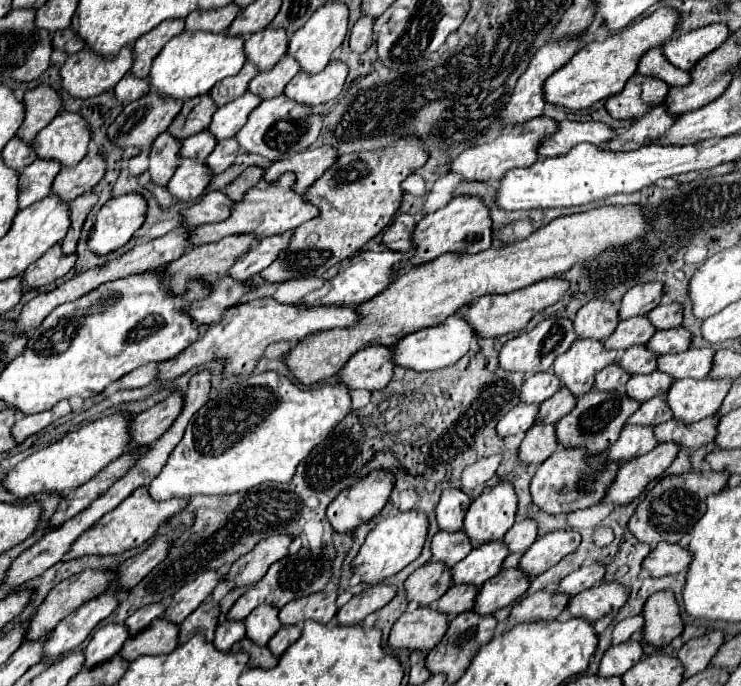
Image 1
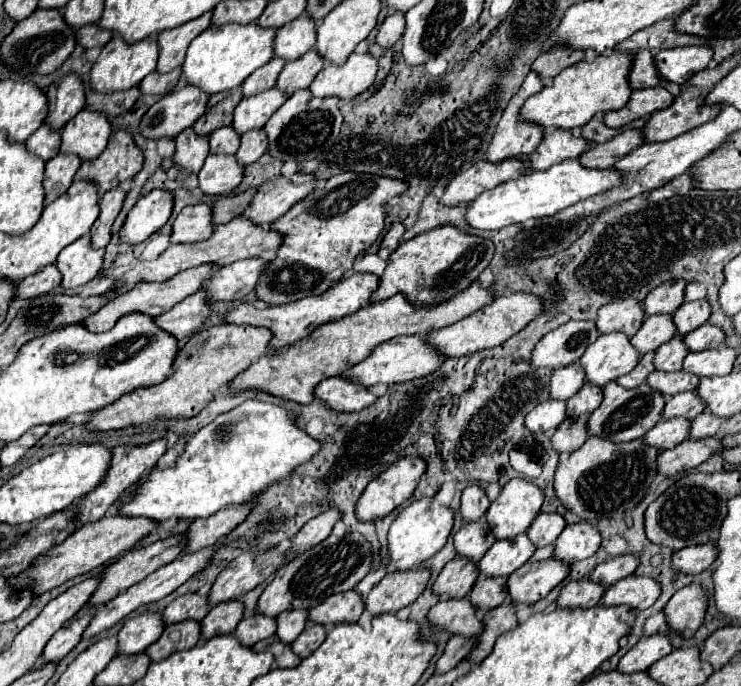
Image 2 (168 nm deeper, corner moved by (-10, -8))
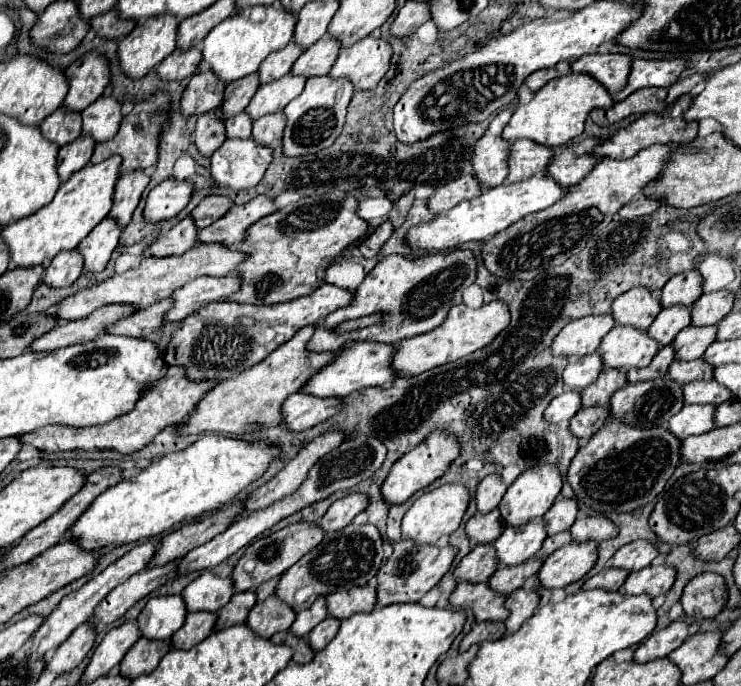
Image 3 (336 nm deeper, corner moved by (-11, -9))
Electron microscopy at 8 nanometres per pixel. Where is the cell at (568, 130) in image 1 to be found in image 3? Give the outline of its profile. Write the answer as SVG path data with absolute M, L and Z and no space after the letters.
M517 139L509 155L509 175L507 181L523 181L535 173L545 173L547 165L555 157L555 147L539 145L531 139Z

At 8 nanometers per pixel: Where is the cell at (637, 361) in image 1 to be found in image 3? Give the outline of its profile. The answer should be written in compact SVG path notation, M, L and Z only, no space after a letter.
M685 327L675 341L675 361L693 361L699 359L705 349L715 341L715 327Z

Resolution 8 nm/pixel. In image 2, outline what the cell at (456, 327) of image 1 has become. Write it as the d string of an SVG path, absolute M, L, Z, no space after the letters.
M398 336L398 338L392 338L390 342L386 340L386 342L378 344L366 360L362 360L360 364L354 364L340 376L344 380L352 380L362 386L372 386L372 384L380 384L380 382L390 386L390 384L422 378L422 376L434 372L438 368L438 364L440 364L440 354L422 336Z

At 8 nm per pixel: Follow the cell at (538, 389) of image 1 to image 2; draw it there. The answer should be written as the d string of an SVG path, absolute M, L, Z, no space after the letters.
M580 362L554 370L550 384L550 398L568 400L572 398L586 382L586 372L582 372Z

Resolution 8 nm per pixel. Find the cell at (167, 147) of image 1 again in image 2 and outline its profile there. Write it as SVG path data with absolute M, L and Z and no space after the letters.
M186 128L176 136L176 154L174 164L184 168L186 172L198 172L202 168L202 160L210 154L208 136L198 136L194 128Z

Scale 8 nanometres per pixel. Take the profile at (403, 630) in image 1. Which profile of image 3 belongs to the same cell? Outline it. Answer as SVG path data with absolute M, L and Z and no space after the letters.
M459 583L449 597L449 603L459 609L469 609L477 623L481 621L505 621L507 609L503 607L505 597L491 591L487 583Z

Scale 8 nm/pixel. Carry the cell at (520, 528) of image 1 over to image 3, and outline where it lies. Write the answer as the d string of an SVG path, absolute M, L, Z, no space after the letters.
M557 499L553 507L543 515L543 523L549 535L567 531L577 519L577 503L573 499Z

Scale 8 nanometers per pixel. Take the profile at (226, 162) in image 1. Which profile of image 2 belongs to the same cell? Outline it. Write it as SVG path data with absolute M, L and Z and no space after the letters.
M256 128L242 134L242 144L236 152L236 158L240 164L248 166L254 164L264 152L266 152L266 132L262 132L262 128Z

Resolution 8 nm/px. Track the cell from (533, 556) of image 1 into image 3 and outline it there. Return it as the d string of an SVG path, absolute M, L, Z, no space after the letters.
M603 515L581 517L573 523L569 533L571 533L573 541L577 541L577 543L585 543L585 541L601 543L601 541L615 537L615 525Z

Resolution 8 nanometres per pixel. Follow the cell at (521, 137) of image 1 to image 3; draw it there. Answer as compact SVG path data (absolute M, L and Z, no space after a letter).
M461 175L459 179L437 187L435 195L429 199L429 209L433 213L443 213L447 209L453 209L459 201L463 199L471 199L471 197L479 197L479 193L483 193L483 187L479 183L479 179L475 179L475 175Z

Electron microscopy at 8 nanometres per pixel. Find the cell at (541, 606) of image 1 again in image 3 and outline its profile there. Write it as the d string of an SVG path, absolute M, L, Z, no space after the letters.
M605 569L583 583L581 589L605 589L605 591L619 591L623 581L629 573L623 569Z

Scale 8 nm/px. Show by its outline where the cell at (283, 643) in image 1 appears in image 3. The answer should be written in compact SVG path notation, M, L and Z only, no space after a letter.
M327 617L307 635L307 641L309 641L311 649L321 651L337 635L337 631L339 631L339 621L333 619L333 617Z

